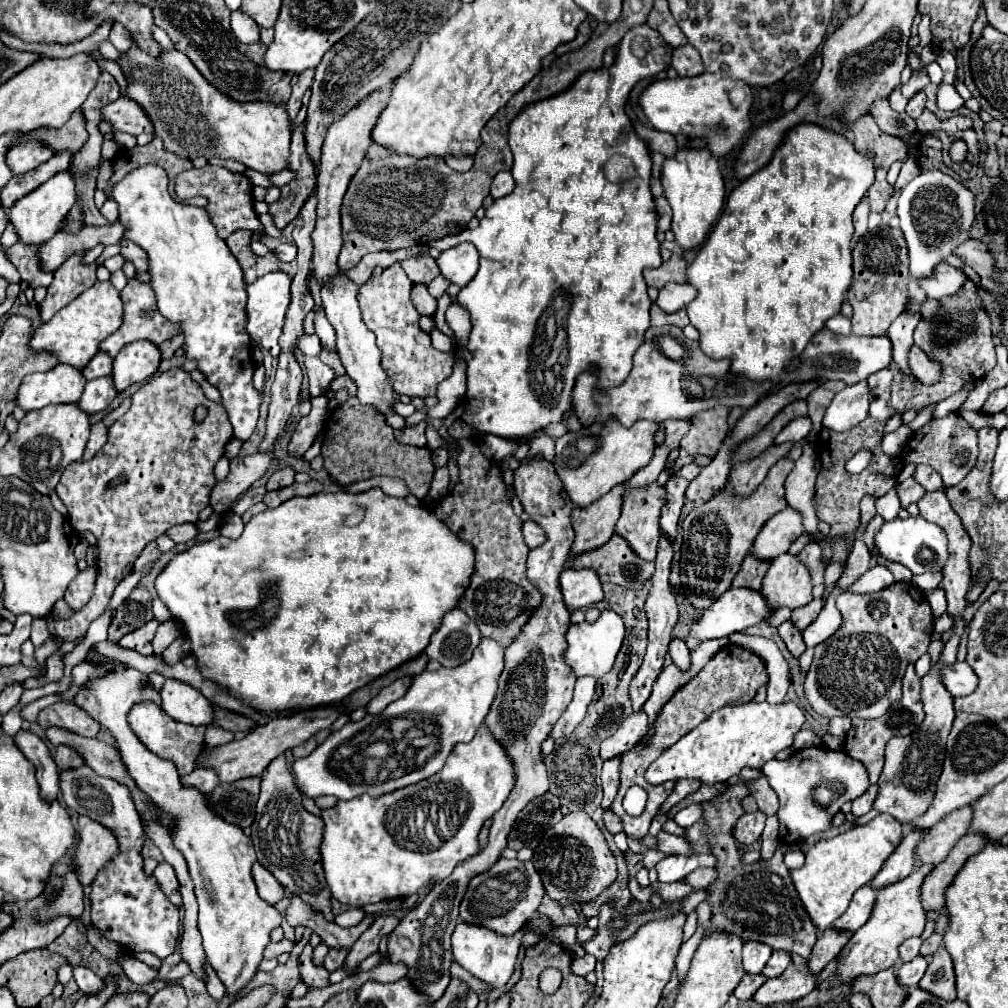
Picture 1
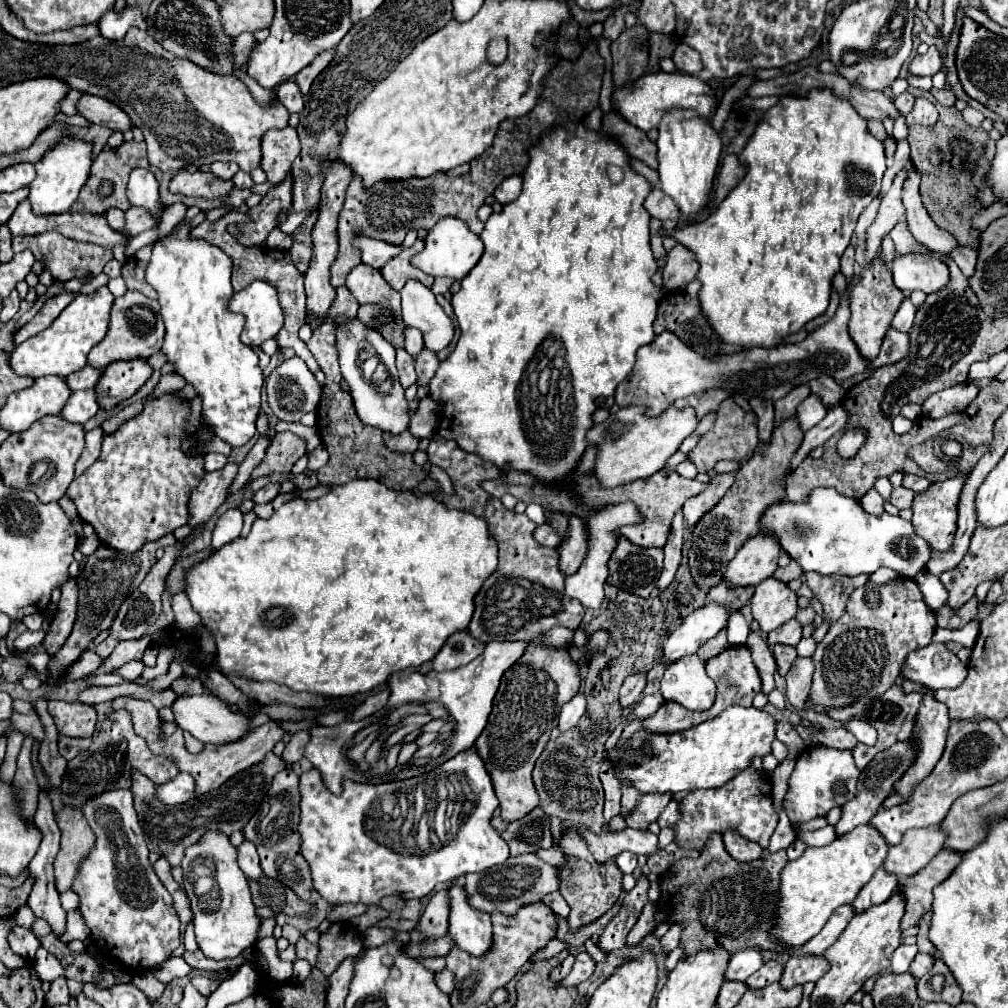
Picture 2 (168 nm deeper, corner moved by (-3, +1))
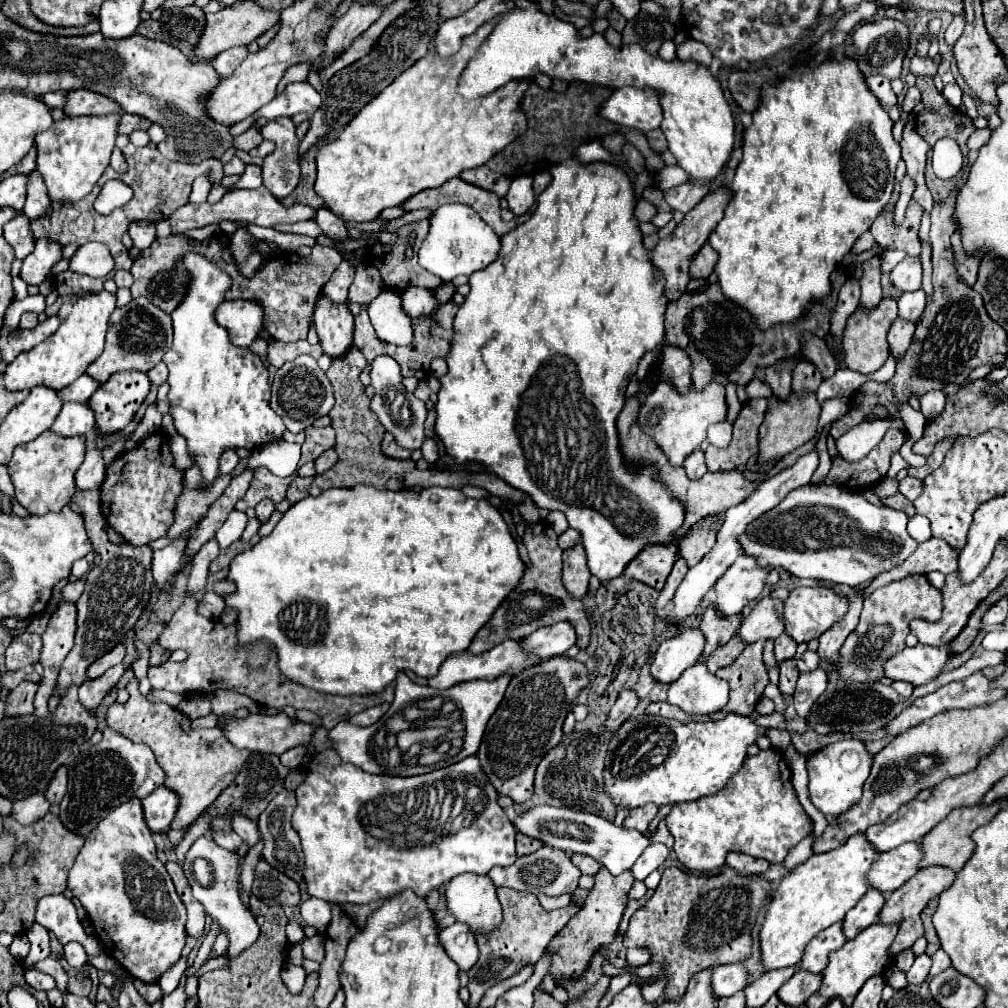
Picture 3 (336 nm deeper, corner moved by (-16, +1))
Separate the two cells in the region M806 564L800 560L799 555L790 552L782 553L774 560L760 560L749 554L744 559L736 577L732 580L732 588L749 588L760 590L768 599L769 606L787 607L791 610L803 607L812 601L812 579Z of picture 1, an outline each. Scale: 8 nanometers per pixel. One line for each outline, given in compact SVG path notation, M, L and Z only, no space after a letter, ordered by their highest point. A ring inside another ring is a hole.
M782 553L771 560L760 592L768 599L769 606L776 610L780 607L794 610L812 601L813 585L810 578L810 571L799 555Z
M753 554L747 555L736 577L732 580L732 588L760 590L770 564L771 560L760 560L758 557L753 556Z

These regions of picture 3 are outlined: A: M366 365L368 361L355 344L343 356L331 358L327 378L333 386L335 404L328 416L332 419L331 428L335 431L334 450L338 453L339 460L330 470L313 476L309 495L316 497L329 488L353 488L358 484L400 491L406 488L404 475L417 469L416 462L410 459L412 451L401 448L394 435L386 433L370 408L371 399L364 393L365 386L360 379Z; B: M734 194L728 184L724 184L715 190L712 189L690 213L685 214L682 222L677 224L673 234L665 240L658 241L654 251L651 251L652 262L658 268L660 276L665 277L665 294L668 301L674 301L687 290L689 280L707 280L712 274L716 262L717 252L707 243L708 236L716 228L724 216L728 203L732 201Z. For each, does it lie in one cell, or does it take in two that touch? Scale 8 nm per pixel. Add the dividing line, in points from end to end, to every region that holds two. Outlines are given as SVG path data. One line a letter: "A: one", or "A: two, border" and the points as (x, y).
A: two, border (385, 432), (381, 441), (382, 450), (391, 457), (409, 459)
B: two, border (706, 243), (688, 261), (688, 277), (690, 279)

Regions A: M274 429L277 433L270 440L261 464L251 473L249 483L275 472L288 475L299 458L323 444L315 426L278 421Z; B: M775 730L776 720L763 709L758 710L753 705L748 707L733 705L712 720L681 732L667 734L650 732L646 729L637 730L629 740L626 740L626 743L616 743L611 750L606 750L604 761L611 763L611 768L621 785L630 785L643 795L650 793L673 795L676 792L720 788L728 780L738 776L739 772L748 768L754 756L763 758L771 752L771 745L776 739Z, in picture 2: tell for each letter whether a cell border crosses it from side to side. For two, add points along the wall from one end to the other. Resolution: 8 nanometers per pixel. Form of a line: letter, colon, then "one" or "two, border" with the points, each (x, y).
A: two, border (277, 433), (287, 430), (301, 437), (305, 441), (304, 449), (306, 453)
B: one

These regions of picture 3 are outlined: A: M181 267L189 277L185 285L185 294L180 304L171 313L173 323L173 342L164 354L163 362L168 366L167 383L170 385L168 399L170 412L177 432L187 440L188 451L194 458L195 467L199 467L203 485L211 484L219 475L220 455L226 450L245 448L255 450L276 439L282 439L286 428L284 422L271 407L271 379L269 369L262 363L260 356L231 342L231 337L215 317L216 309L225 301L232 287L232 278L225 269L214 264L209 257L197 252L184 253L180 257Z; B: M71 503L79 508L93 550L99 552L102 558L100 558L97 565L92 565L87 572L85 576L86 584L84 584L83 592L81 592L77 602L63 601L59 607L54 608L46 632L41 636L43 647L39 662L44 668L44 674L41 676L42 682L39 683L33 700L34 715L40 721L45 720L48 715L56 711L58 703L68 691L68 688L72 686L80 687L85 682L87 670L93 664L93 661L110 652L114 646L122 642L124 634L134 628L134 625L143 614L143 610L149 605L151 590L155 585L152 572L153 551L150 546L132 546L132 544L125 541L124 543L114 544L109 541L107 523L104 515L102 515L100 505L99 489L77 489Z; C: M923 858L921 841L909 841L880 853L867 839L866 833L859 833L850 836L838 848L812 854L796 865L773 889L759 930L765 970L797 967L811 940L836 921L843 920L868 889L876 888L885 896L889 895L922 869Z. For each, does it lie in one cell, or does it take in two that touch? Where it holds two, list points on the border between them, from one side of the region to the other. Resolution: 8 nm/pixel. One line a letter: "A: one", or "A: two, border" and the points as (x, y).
A: one
B: two, border (75, 603), (77, 615), (74, 642), (61, 664), (56, 686), (47, 699), (50, 713)
C: two, border (881, 853), (867, 872), (867, 880), (871, 887)

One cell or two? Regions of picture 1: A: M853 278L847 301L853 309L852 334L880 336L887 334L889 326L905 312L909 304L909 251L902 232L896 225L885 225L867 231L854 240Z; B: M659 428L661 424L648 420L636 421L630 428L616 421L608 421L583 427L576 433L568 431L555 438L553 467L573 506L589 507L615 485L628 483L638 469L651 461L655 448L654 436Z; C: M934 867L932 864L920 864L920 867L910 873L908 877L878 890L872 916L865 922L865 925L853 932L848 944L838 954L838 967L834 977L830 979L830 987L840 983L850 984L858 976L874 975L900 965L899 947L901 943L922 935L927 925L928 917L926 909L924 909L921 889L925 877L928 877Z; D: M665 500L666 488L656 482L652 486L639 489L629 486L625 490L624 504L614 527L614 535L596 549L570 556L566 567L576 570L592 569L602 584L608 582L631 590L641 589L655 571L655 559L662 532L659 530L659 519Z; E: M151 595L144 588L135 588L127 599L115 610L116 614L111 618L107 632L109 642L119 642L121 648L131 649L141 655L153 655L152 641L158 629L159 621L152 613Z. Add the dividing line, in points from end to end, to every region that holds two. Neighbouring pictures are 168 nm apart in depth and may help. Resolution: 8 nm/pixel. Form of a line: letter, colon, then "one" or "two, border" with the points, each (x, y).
A: one
B: one
C: one
D: two, border (614, 532), (619, 534), (638, 556), (644, 560), (654, 562)
E: two, border (153, 618), (128, 632), (119, 642)

